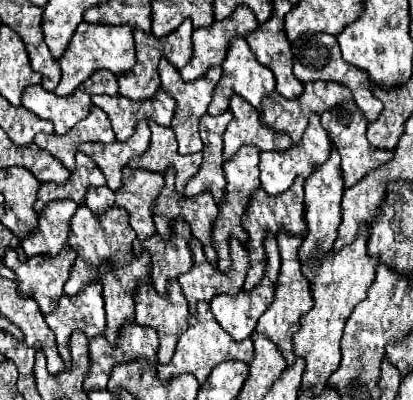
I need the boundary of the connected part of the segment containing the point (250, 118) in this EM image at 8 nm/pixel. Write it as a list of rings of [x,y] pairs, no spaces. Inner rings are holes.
[[[233,95],[229,99],[233,119],[223,135],[223,157],[231,159],[241,145],[257,145],[261,151],[287,151],[293,145],[287,133],[277,133],[259,121],[257,109],[243,97]]]

